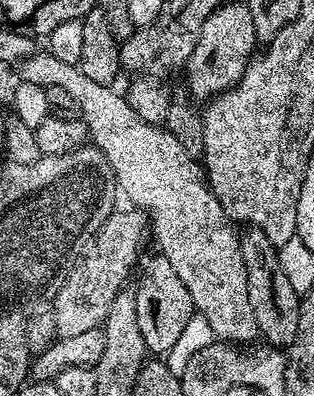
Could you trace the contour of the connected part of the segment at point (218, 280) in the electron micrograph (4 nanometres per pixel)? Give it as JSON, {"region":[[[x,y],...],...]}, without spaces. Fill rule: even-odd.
{"region":[[[40,50],[25,58],[19,69],[23,83],[44,89],[56,86],[63,88],[80,105],[80,117],[91,143],[104,152],[105,158],[112,165],[115,182],[123,197],[127,197],[133,207],[149,213],[150,230],[153,241],[155,238],[158,244],[159,255],[166,258],[175,269],[176,276],[188,290],[195,311],[208,320],[215,337],[231,344],[253,343],[259,337],[259,332],[252,306],[248,304],[247,266],[244,264],[241,239],[237,232],[235,234],[235,227],[211,192],[201,163],[185,151],[183,144],[176,136],[172,136],[170,130],[139,118],[123,93],[118,94],[111,85],[94,83],[77,65],[61,62],[48,51]]]}

